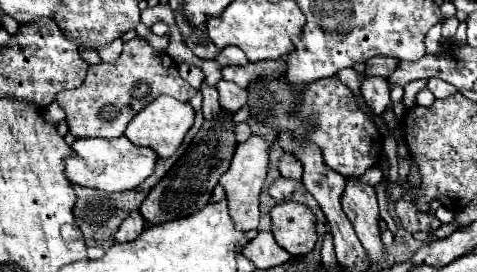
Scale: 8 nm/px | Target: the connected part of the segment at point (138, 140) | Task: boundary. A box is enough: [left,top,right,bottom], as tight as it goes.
[124,96,194,158]

